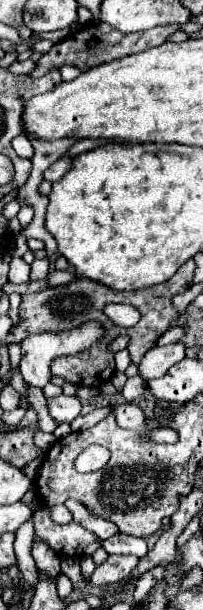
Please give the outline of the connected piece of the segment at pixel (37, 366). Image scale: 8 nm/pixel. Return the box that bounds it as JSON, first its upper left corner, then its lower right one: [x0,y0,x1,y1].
[20,323,102,387]

